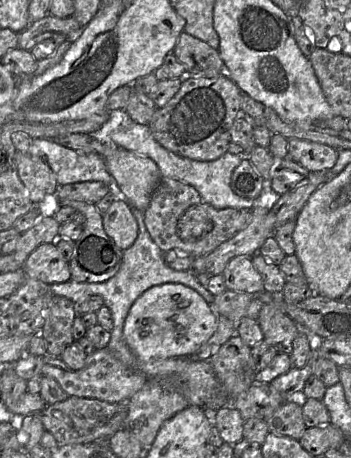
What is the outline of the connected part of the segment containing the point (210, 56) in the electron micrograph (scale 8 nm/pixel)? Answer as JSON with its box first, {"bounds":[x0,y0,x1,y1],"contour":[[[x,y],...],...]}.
{"bounds":[173,31,224,77],"contour":[[[183,31],[173,50],[184,65],[185,77],[216,77],[224,73],[224,63],[218,49]]]}

